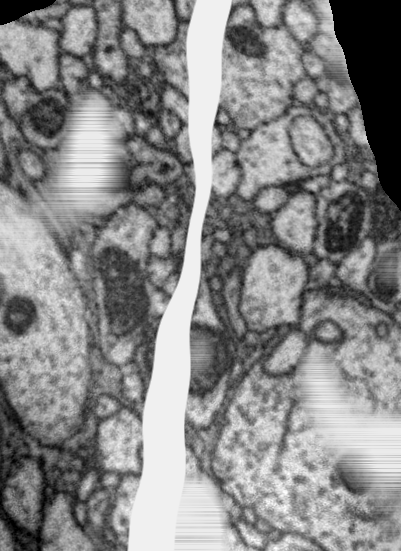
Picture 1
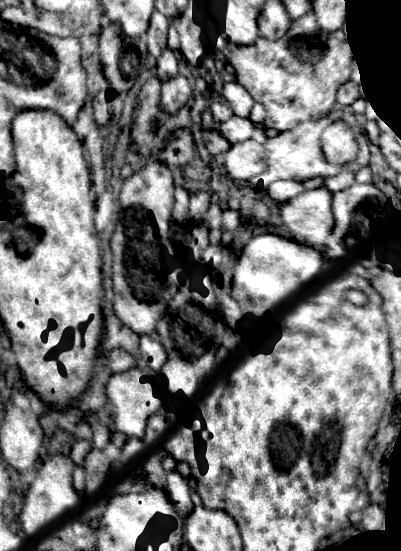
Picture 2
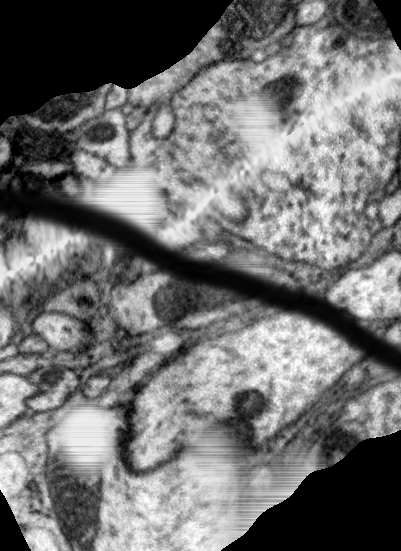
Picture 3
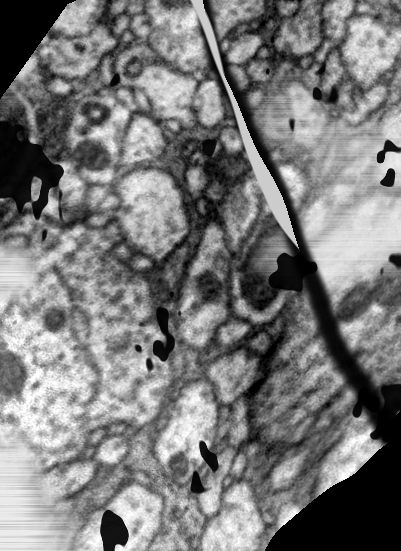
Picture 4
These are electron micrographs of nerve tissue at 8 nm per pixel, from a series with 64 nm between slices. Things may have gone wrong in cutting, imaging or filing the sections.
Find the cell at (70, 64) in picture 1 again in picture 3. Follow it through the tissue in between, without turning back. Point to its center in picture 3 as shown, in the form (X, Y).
(25, 365)

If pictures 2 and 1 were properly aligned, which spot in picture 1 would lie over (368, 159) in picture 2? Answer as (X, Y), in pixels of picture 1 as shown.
(343, 156)

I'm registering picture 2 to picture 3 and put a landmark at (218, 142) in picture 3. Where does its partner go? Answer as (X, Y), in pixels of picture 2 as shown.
(313, 344)

